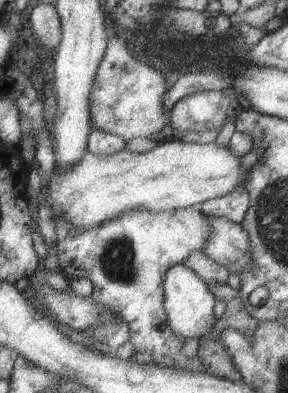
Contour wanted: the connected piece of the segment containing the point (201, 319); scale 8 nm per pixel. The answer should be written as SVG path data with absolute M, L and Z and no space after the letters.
M178 263L169 268L163 276L163 281L165 288L165 311L170 328L184 339L192 337L200 338L216 322L214 316L214 302L216 302L216 299L214 293L210 290L209 284L204 282L191 268L188 268L186 263Z

